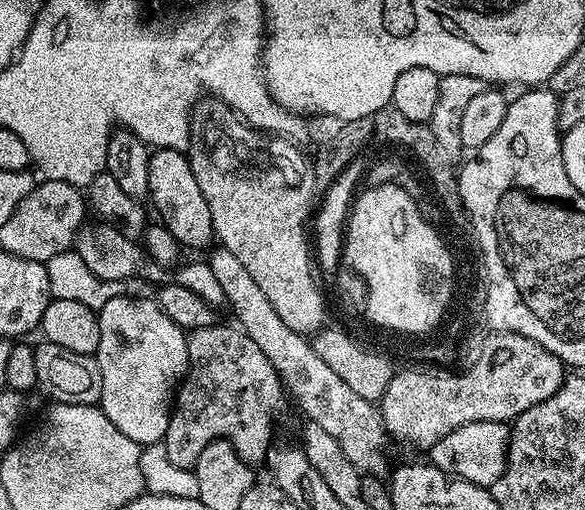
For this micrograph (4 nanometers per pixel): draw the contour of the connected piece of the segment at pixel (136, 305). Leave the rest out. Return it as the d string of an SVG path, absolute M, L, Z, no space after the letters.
M124 294L105 302L105 306L98 309L98 314L99 325L101 326L101 342L97 353L99 369L101 370L101 394L99 395L98 407L102 408L105 418L109 418L109 422L113 422L113 426L117 426L117 430L121 430L121 434L125 434L125 438L133 438L133 442L137 442L140 446L162 441L165 430L169 430L169 418L171 417L175 393L183 377L187 374L187 332L178 328L173 322L173 318L169 318L169 314L162 312L154 299L134 300L130 294Z

